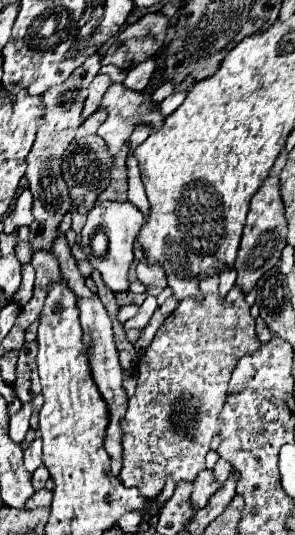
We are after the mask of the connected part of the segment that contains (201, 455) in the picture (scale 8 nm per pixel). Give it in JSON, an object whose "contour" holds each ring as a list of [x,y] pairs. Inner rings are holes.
{"contour":[[[219,276],[201,280],[201,290],[205,294],[203,304],[197,302],[195,298],[183,300],[175,308],[175,312],[159,326],[151,346],[137,364],[139,372],[137,394],[129,398],[129,408],[125,420],[121,422],[123,428],[121,480],[123,484],[127,484],[127,488],[139,488],[139,492],[143,492],[143,496],[147,498],[155,498],[163,492],[167,476],[173,476],[175,484],[193,482],[197,472],[205,470],[205,456],[209,452],[211,438],[219,430],[217,414],[225,404],[231,372],[235,370],[239,358],[259,350],[261,346],[255,332],[255,320],[249,312],[251,306],[245,302],[245,294],[241,292],[241,288],[233,286],[225,302],[221,302],[217,286]]]}

